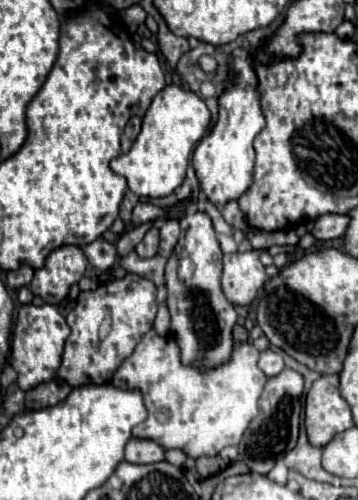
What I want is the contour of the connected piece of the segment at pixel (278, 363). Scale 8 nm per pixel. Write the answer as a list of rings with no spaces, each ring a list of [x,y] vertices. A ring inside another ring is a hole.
[[[271,349],[263,351],[261,357],[259,357],[259,369],[267,375],[267,377],[275,377],[279,375],[283,369],[285,369],[285,363],[283,363],[283,357]]]

